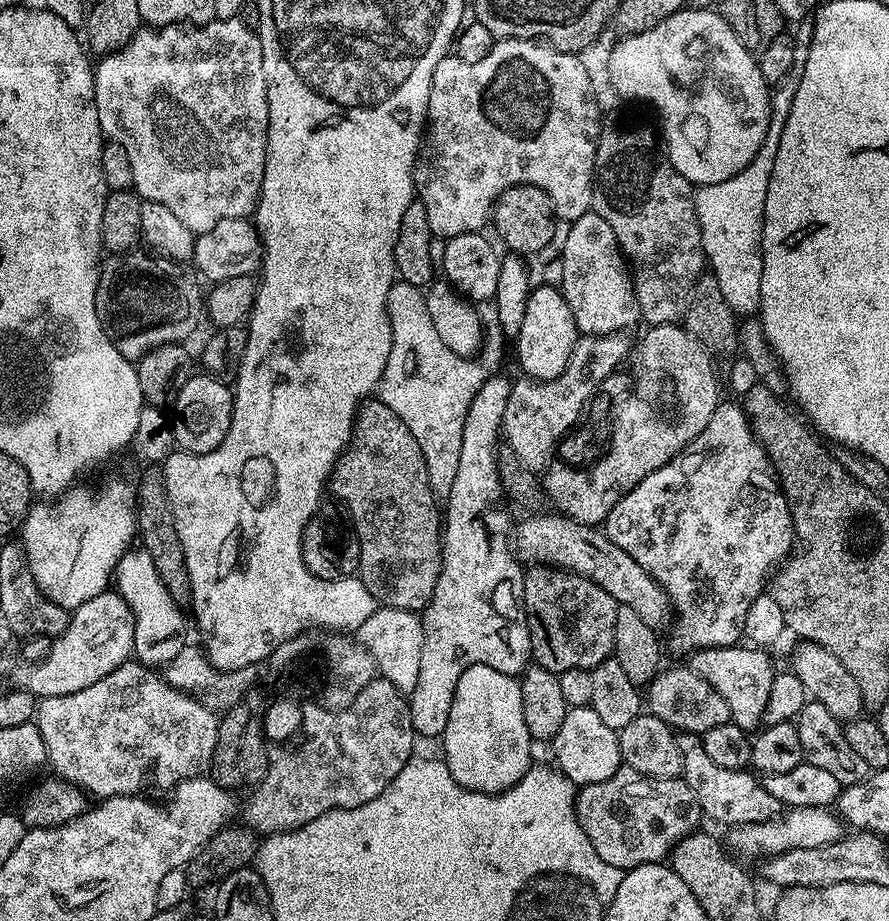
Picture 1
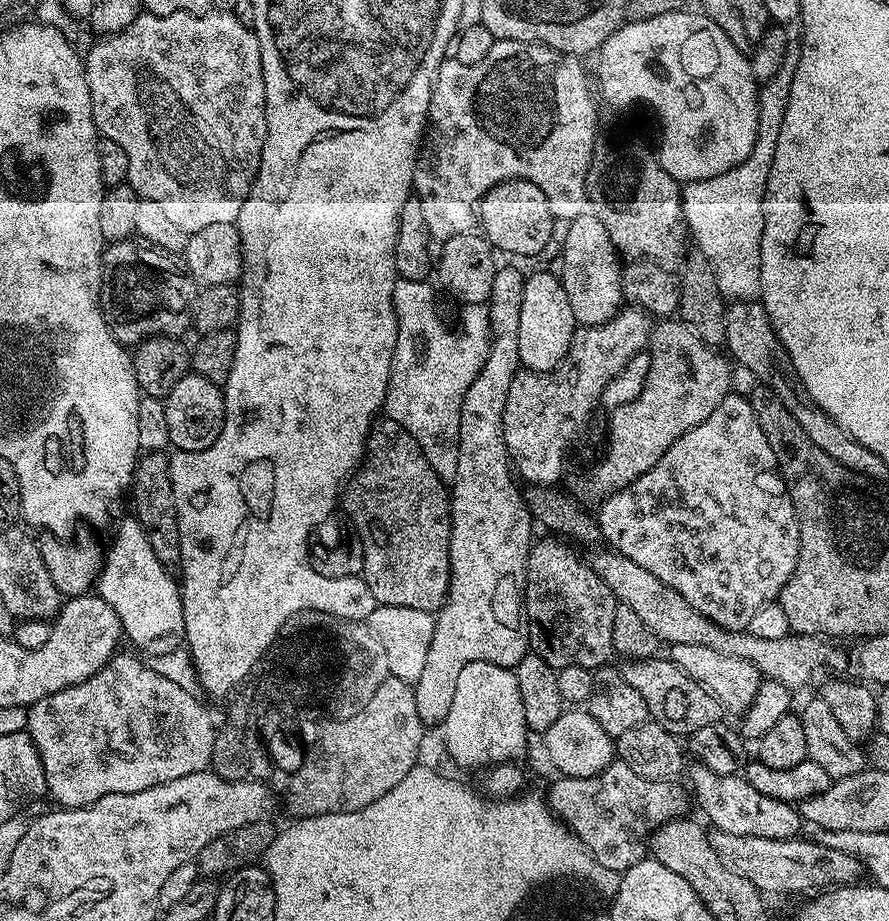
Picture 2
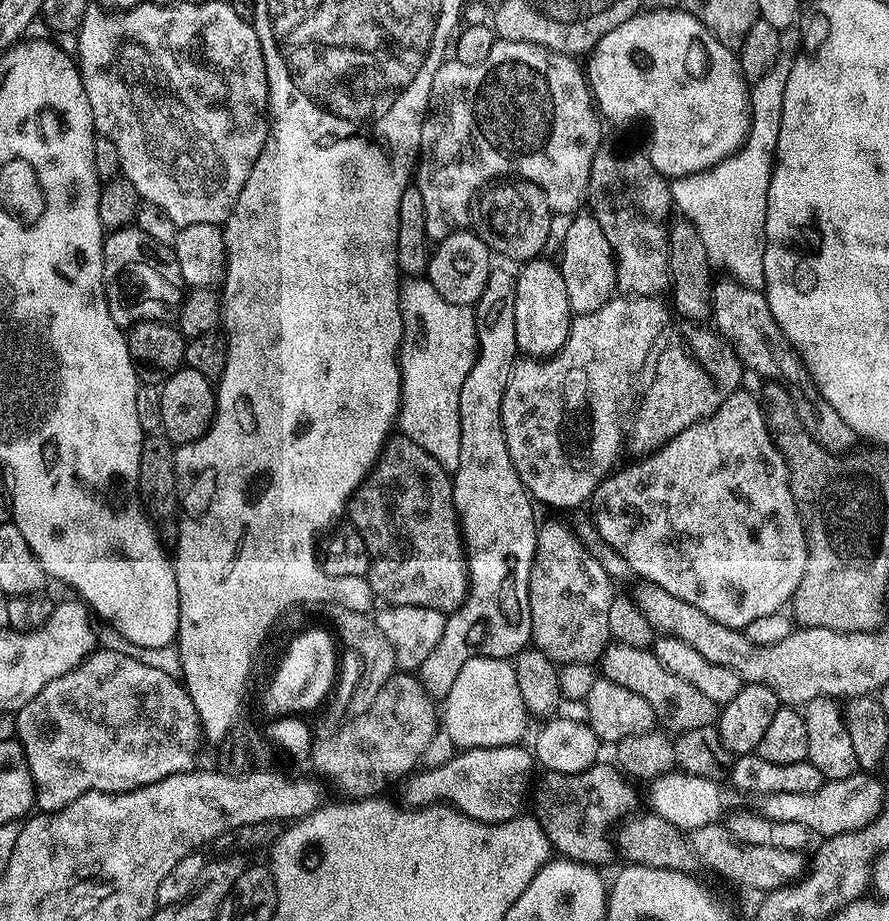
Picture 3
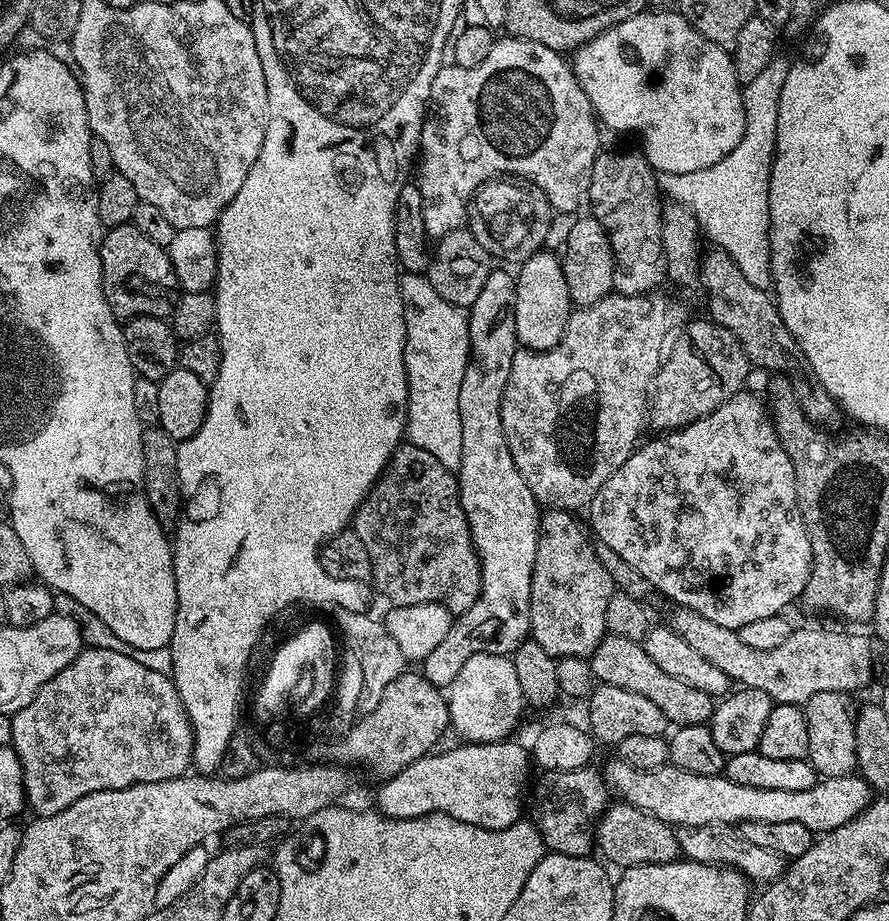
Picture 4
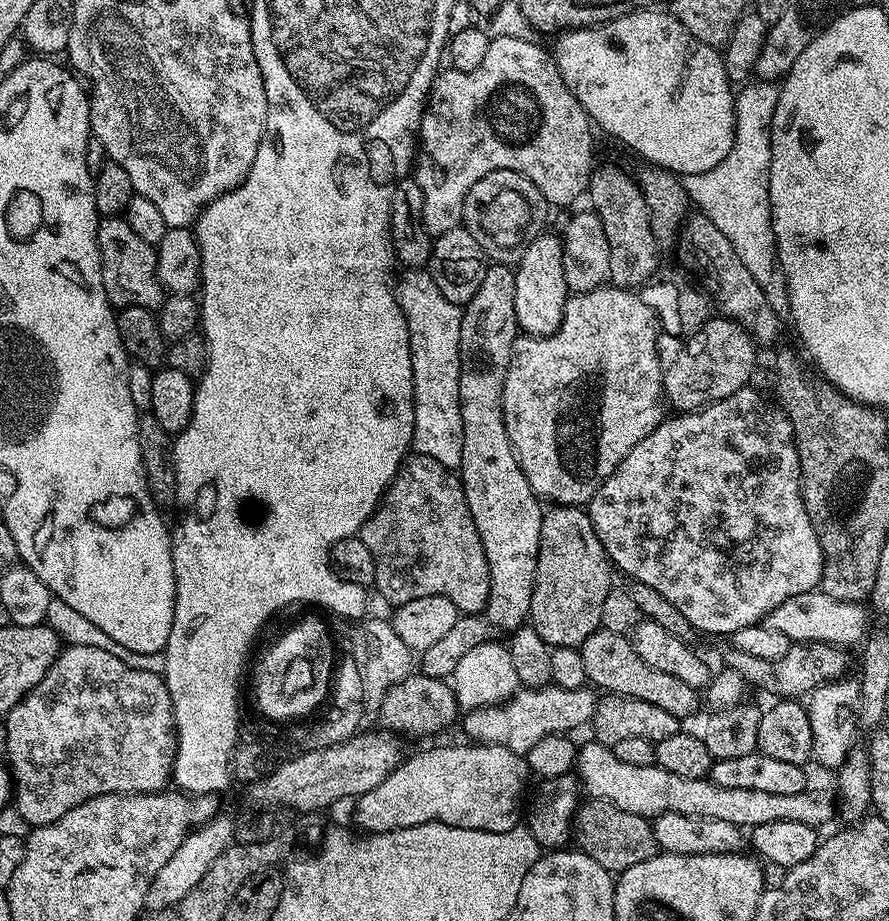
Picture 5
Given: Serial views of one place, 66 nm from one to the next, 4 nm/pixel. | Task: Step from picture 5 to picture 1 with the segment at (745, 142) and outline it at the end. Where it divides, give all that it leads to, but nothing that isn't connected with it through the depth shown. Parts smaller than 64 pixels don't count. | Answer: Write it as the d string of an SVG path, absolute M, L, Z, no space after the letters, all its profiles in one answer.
M804 22L794 32L796 61L777 84L771 85L770 122L766 138L754 154L746 170L738 170L734 178L726 182L701 184L695 189L692 201L696 207L696 217L700 227L700 244L704 247L704 258L710 275L718 278L722 298L726 298L732 311L748 318L760 311L762 298L762 226L764 225L764 207L766 190L770 186L770 173L774 170L774 157L778 154L778 142L782 142L782 130L786 118L790 118L790 106L794 106L794 94L798 94L798 82L804 76L804 59L808 57L808 47L812 41L812 25Z

